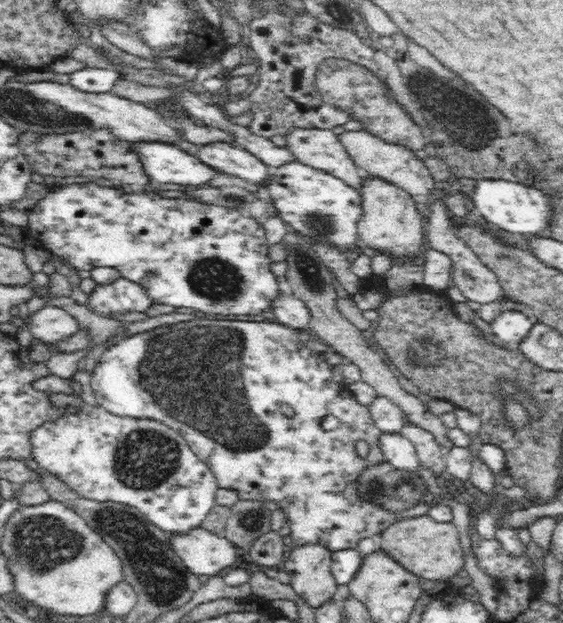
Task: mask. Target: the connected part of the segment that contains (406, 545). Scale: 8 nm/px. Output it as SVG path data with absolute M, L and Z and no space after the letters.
M430 515L396 521L390 529L386 529L378 537L378 551L382 551L392 561L396 561L408 573L414 573L416 577L424 577L428 581L448 583L448 579L456 575L460 569L464 569L466 563L466 555L458 539L456 525L438 523Z

